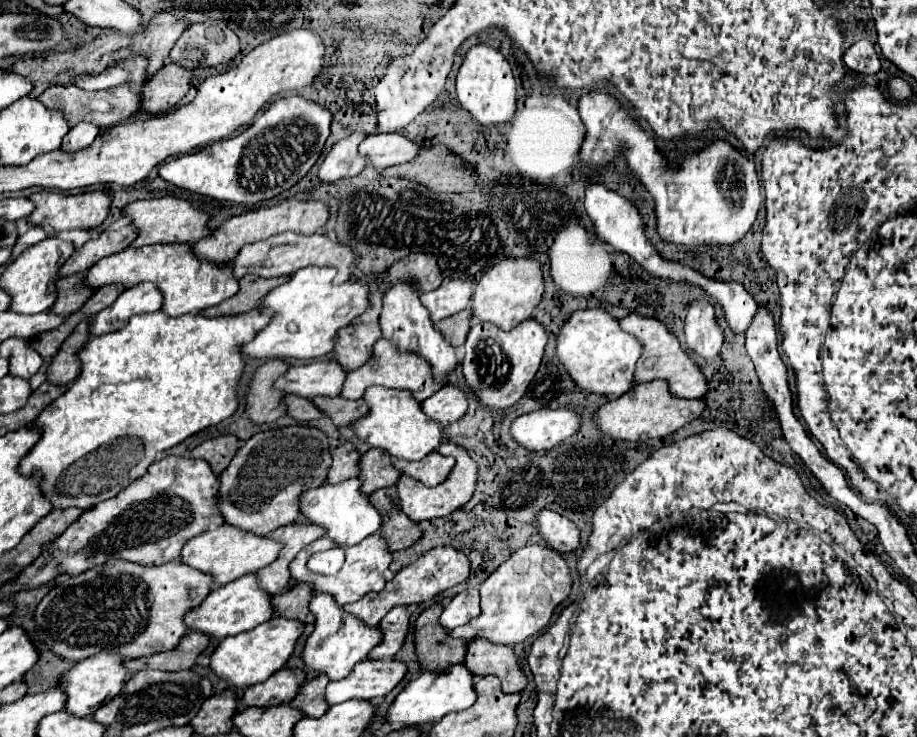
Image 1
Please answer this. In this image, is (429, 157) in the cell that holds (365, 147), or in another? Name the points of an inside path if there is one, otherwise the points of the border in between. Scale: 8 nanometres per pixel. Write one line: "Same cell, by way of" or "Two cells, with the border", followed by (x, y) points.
Two cells, with the border (380, 172), (384, 171), (386, 168), (389, 168), (390, 166), (403, 164), (409, 162), (410, 160), (413, 160), (422, 151), (423, 147)

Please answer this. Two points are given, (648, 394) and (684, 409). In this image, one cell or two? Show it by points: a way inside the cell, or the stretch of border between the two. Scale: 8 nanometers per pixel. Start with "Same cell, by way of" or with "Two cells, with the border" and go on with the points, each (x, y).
Same cell, by way of (667, 401)

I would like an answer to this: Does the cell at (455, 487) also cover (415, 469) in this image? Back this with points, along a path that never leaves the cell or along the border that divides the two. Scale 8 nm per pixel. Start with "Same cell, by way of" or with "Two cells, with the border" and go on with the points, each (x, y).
Two cells, with the border (403, 475), (411, 476), (420, 480), (426, 486), (434, 487), (449, 479), (450, 472), (452, 472), (455, 466)

